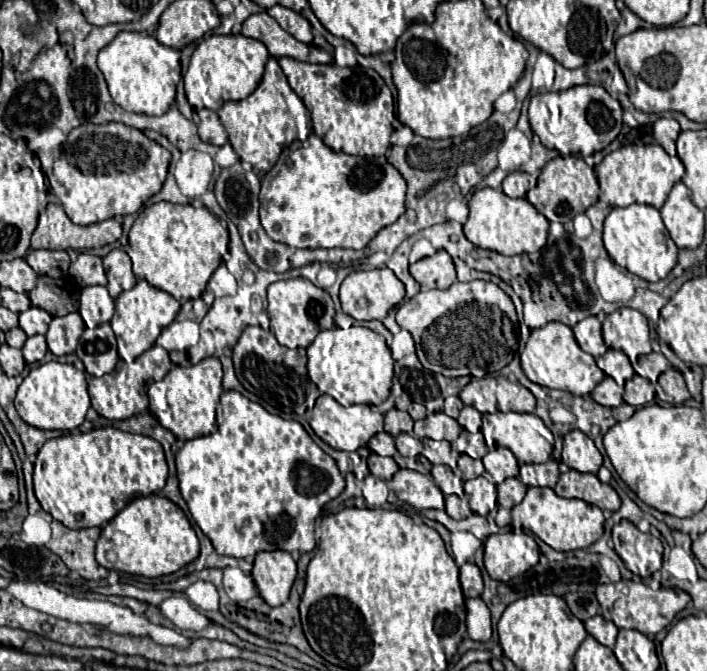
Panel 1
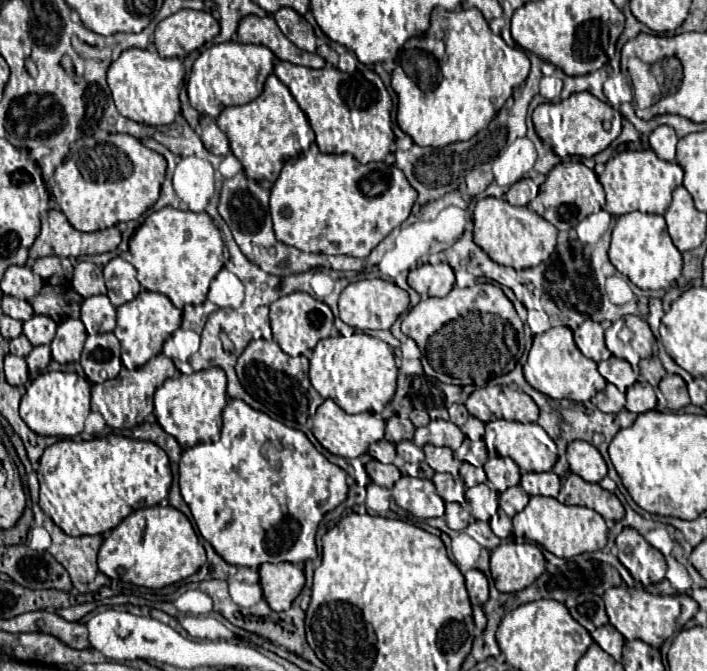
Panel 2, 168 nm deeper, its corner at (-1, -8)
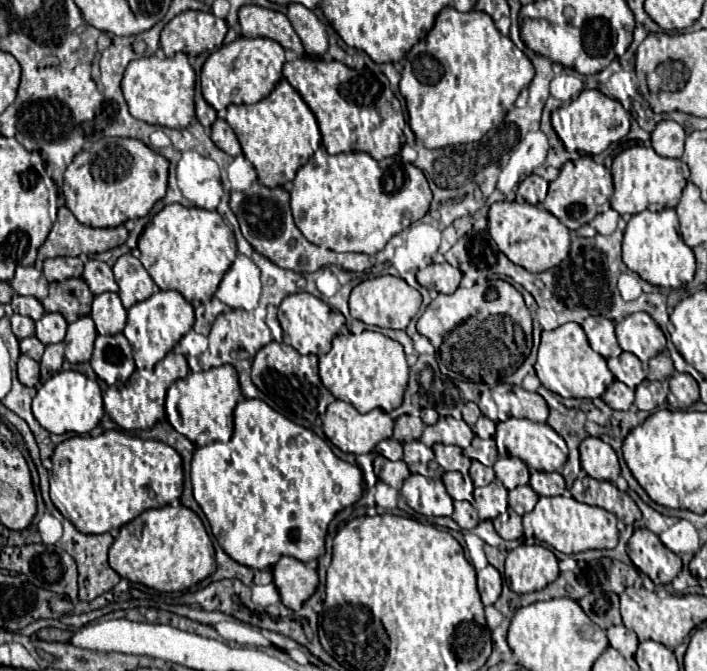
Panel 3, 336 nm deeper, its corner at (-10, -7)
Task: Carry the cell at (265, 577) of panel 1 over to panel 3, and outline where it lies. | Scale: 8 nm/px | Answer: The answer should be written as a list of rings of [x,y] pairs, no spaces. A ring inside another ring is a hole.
[[[282,557],[274,565],[274,583],[278,587],[282,603],[288,609],[298,611],[304,601],[314,595],[318,587],[318,573],[294,557]]]

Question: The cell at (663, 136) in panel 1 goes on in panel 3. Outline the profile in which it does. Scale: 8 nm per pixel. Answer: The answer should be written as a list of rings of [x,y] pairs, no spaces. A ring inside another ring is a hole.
[[[660,121],[652,131],[652,147],[662,157],[682,157],[686,133],[676,121]]]

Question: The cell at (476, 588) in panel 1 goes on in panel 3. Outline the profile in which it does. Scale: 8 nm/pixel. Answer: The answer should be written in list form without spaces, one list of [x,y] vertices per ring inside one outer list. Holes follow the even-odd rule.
[[[488,565],[482,571],[478,571],[478,591],[482,595],[484,605],[492,605],[498,601],[502,593],[502,577],[496,567]]]

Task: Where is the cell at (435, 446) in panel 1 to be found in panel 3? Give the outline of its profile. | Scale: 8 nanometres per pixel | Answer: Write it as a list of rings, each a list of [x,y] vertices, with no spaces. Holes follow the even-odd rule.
[[[434,445],[432,447],[434,455],[436,455],[436,461],[442,469],[448,471],[458,471],[462,475],[469,473],[470,459],[462,453],[460,447],[454,447],[454,445]]]

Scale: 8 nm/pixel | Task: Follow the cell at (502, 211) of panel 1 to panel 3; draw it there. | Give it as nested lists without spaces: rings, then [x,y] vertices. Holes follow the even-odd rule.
[[[500,201],[490,205],[488,227],[498,249],[512,263],[532,273],[542,273],[556,267],[558,263],[562,263],[562,259],[566,259],[570,251],[570,231],[554,215],[550,215],[550,211],[538,209],[530,203]]]

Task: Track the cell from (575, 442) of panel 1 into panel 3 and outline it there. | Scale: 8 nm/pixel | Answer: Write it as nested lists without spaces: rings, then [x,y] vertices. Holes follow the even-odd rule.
[[[586,437],[580,443],[580,463],[582,469],[602,481],[616,481],[620,475],[620,465],[614,449],[598,437]]]

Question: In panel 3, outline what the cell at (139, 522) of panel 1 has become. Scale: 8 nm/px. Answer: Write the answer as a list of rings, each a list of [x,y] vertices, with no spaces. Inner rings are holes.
[[[166,505],[144,511],[118,531],[110,547],[110,567],[132,583],[142,583],[162,593],[174,593],[190,589],[212,575],[216,571],[216,559],[202,519],[184,505]]]

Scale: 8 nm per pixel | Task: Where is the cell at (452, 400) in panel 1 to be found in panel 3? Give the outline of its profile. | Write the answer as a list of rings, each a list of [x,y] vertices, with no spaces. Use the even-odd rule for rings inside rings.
[[[466,403],[466,405],[462,407],[462,417],[464,417],[464,421],[472,427],[472,425],[478,421],[478,417],[480,417],[478,405],[476,405],[476,403]]]

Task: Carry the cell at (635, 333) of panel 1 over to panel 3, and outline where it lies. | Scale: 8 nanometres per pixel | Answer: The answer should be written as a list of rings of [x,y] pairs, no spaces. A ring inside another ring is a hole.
[[[632,313],[616,325],[616,337],[624,351],[634,353],[642,363],[648,363],[666,347],[666,337],[648,313]]]

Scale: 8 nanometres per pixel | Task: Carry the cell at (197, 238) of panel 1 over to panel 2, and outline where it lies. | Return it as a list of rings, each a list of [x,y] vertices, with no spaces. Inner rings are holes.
[[[165,206],[145,218],[141,228],[129,240],[131,264],[145,290],[165,294],[177,308],[185,304],[203,304],[211,280],[225,264],[223,240],[207,212],[183,212]]]

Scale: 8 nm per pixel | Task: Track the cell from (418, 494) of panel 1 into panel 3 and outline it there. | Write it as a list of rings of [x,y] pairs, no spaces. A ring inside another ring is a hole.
[[[410,475],[400,489],[406,503],[426,517],[452,515],[452,497],[440,479],[428,479],[422,475]]]

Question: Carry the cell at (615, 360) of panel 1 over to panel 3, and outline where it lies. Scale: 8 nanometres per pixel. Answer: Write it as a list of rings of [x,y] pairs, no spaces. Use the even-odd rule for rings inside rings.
[[[622,353],[620,357],[608,359],[608,367],[614,373],[614,377],[622,383],[626,383],[630,389],[640,385],[646,379],[646,373],[642,369],[642,363],[632,353]]]

